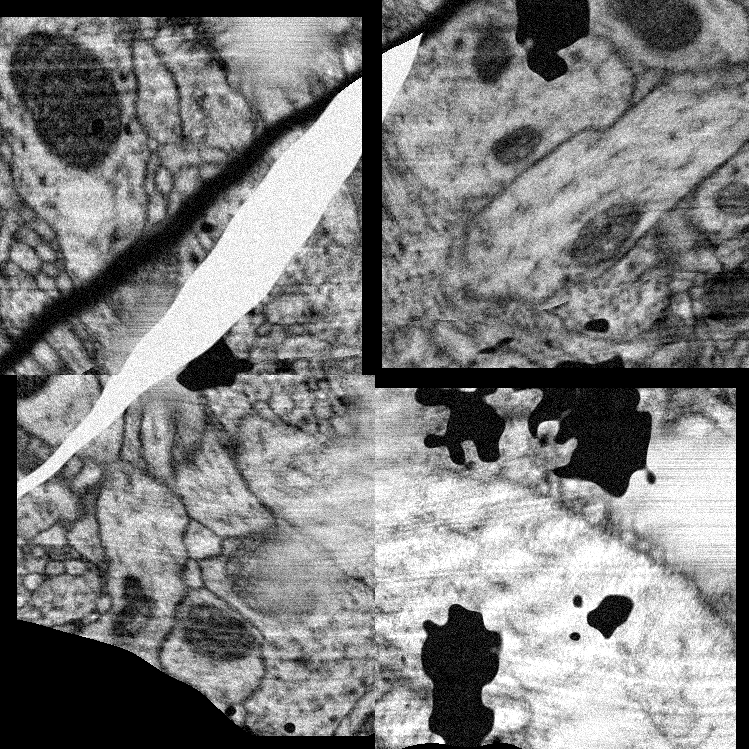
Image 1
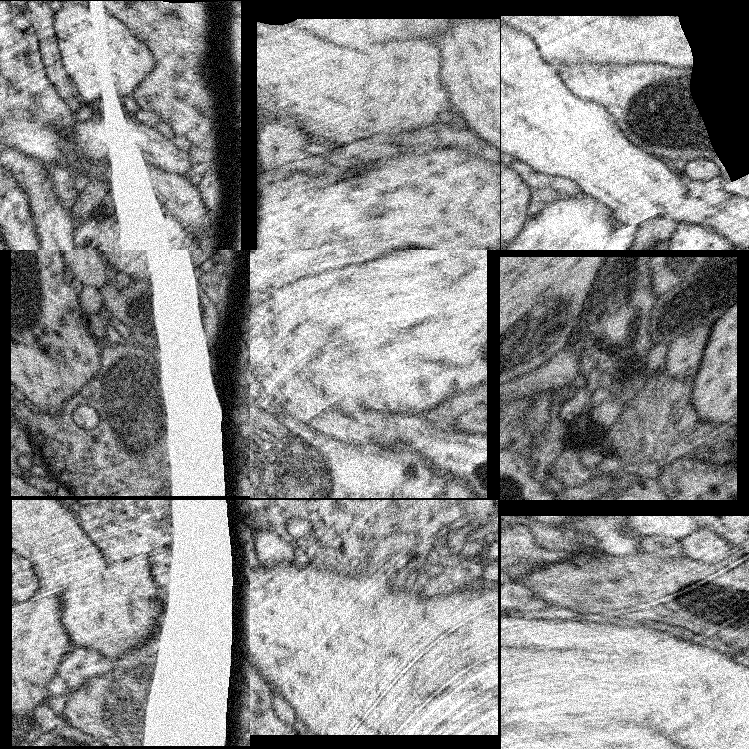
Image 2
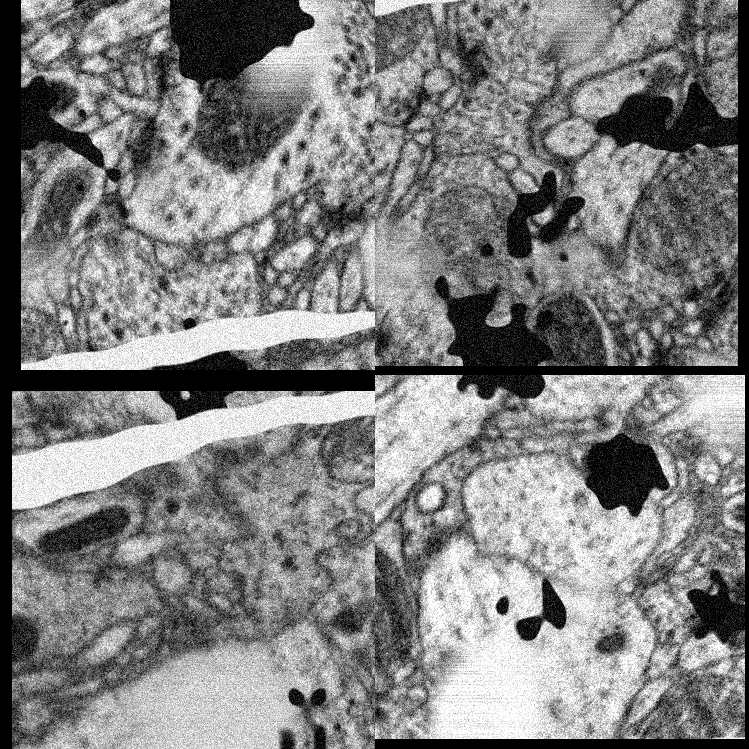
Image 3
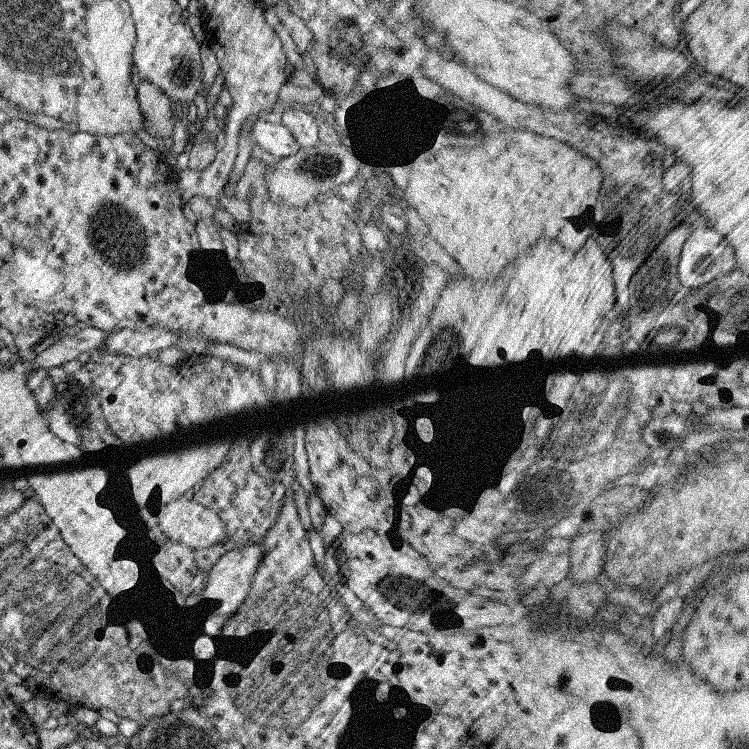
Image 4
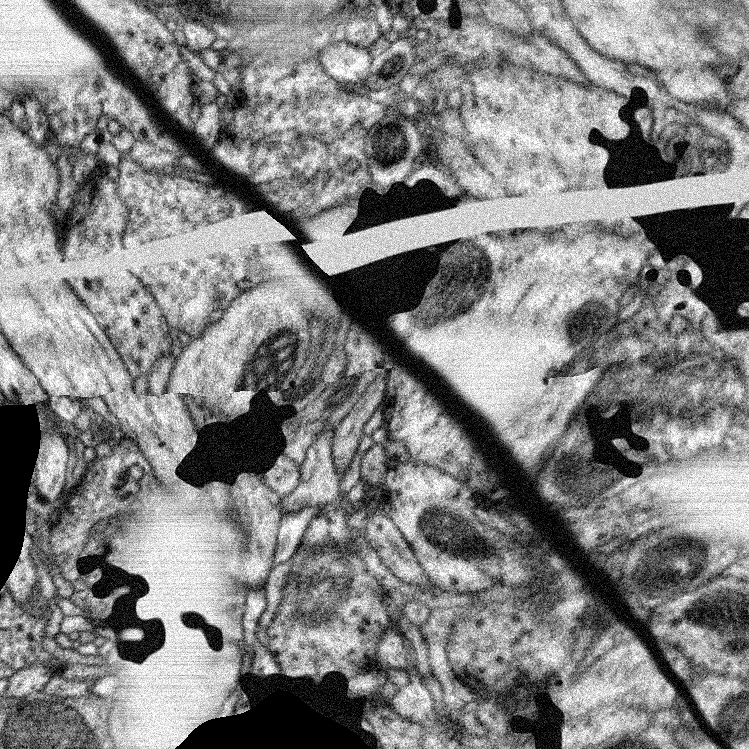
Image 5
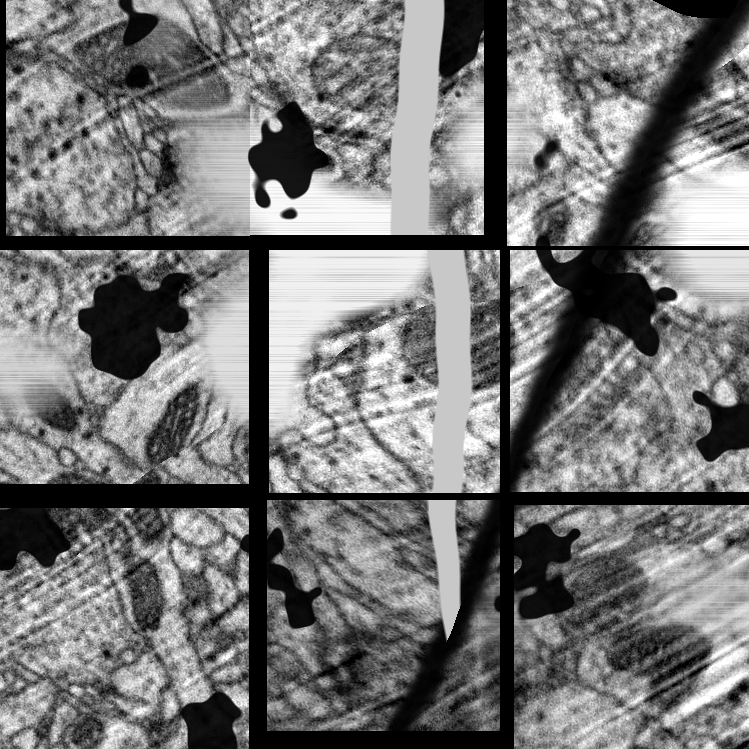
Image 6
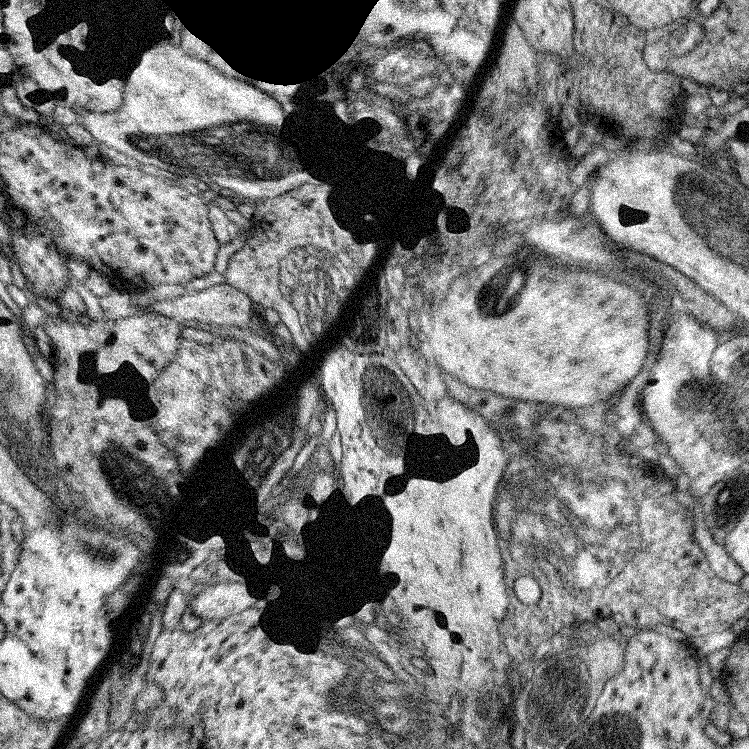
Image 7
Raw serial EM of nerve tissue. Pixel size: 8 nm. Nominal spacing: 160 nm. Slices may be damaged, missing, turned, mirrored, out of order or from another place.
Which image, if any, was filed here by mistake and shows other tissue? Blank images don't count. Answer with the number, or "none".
none

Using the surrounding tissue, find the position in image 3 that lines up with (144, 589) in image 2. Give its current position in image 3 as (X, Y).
(508, 156)

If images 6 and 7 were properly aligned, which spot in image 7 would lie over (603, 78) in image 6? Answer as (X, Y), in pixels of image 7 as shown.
(583, 123)

